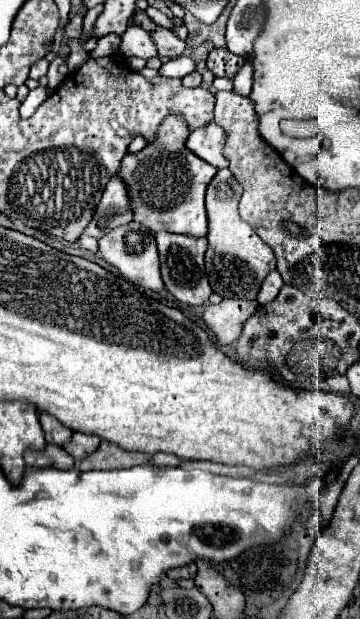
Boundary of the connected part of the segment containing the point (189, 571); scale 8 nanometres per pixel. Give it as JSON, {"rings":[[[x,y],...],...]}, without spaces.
{"rings":[[[191,563],[191,565],[183,565],[181,569],[171,569],[167,571],[167,577],[169,579],[193,579],[197,573],[197,565]]]}

